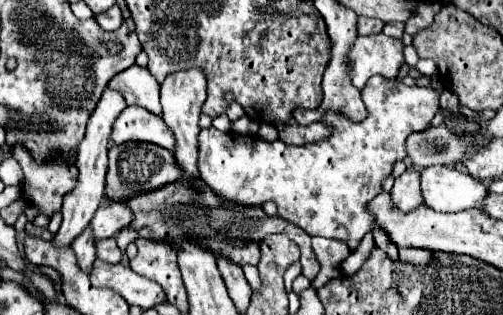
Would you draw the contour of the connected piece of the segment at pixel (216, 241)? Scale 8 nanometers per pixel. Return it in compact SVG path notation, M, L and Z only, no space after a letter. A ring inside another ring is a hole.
M182 179L168 183L166 187L158 187L152 191L140 191L122 201L134 215L132 223L126 229L132 229L138 233L138 239L150 239L150 241L166 241L174 245L178 251L184 241L198 243L206 249L210 249L216 259L224 257L232 263L244 265L258 265L260 261L260 241L266 235L272 233L284 233L290 237L302 251L300 263L302 263L302 275L306 279L314 279L320 271L320 261L316 253L312 251L312 245L308 243L306 231L302 231L298 225L288 223L280 215L266 215L262 207L254 205L240 205L234 201L226 201L220 195L216 195L204 181L194 179Z

